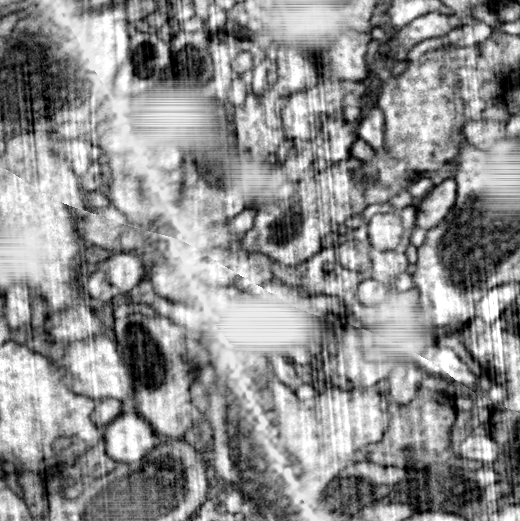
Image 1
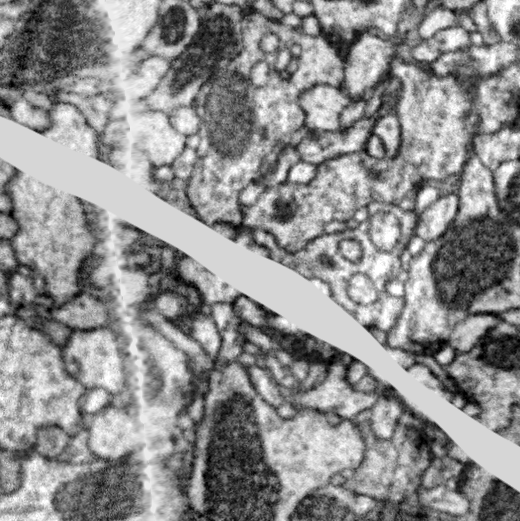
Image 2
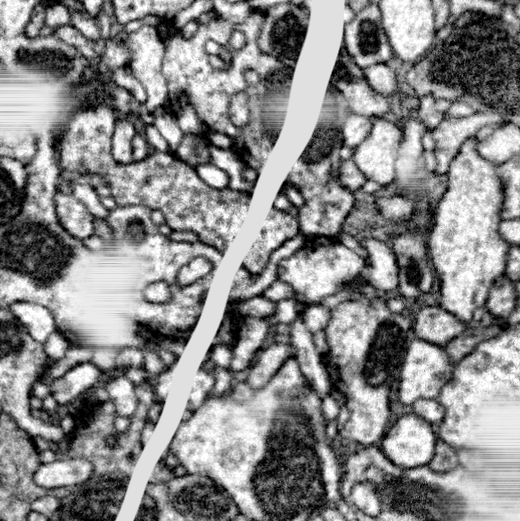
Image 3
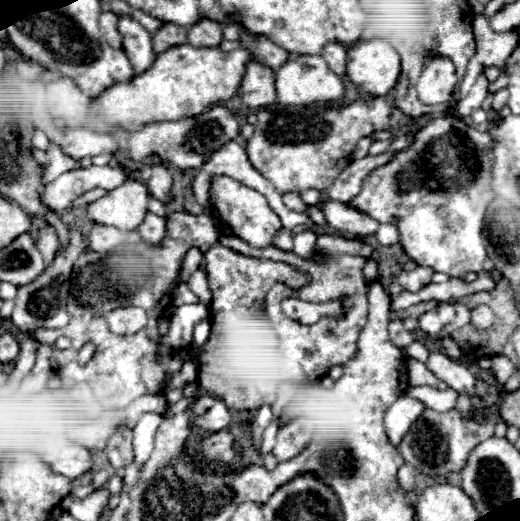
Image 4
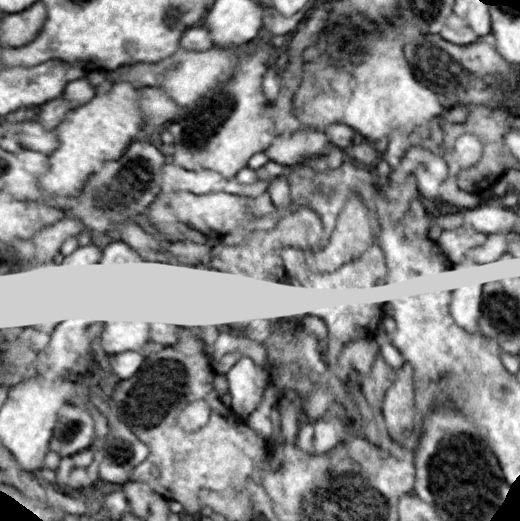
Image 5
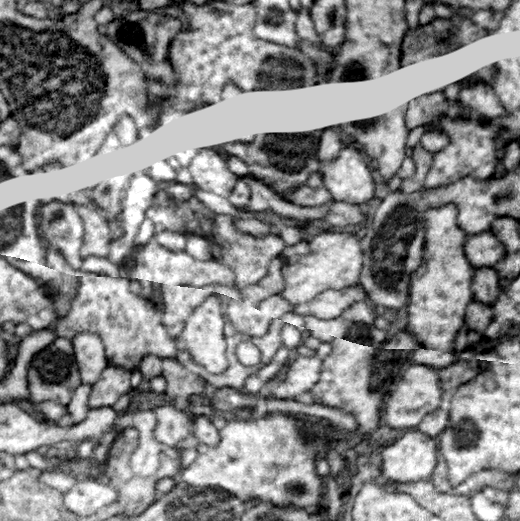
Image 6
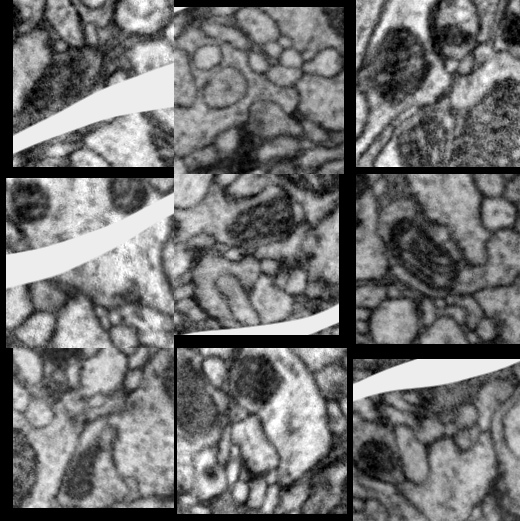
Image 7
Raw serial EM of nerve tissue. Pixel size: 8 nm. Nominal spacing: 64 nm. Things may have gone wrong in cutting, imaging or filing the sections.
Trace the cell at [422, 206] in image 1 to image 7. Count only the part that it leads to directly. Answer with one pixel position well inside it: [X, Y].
[455, 24]

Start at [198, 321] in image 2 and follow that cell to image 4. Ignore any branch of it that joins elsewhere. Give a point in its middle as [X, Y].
[292, 199]

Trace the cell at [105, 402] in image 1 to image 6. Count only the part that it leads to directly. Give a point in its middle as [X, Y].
[436, 423]

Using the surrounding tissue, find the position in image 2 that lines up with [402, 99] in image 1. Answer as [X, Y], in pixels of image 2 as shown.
[419, 106]

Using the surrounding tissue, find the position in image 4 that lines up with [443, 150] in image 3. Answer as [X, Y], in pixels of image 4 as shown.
[88, 149]

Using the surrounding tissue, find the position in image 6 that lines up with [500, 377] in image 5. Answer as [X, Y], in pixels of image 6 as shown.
[27, 316]

